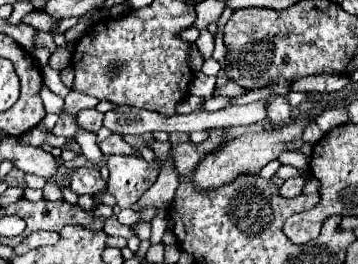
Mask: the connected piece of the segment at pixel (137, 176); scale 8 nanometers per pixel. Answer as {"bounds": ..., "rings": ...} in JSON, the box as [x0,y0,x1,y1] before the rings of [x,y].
{"bounds":[108,155,162,209],"rings":[[[136,155],[108,157],[108,191],[116,197],[120,209],[130,209],[156,183],[160,165],[162,161],[158,157],[152,163]]]}

